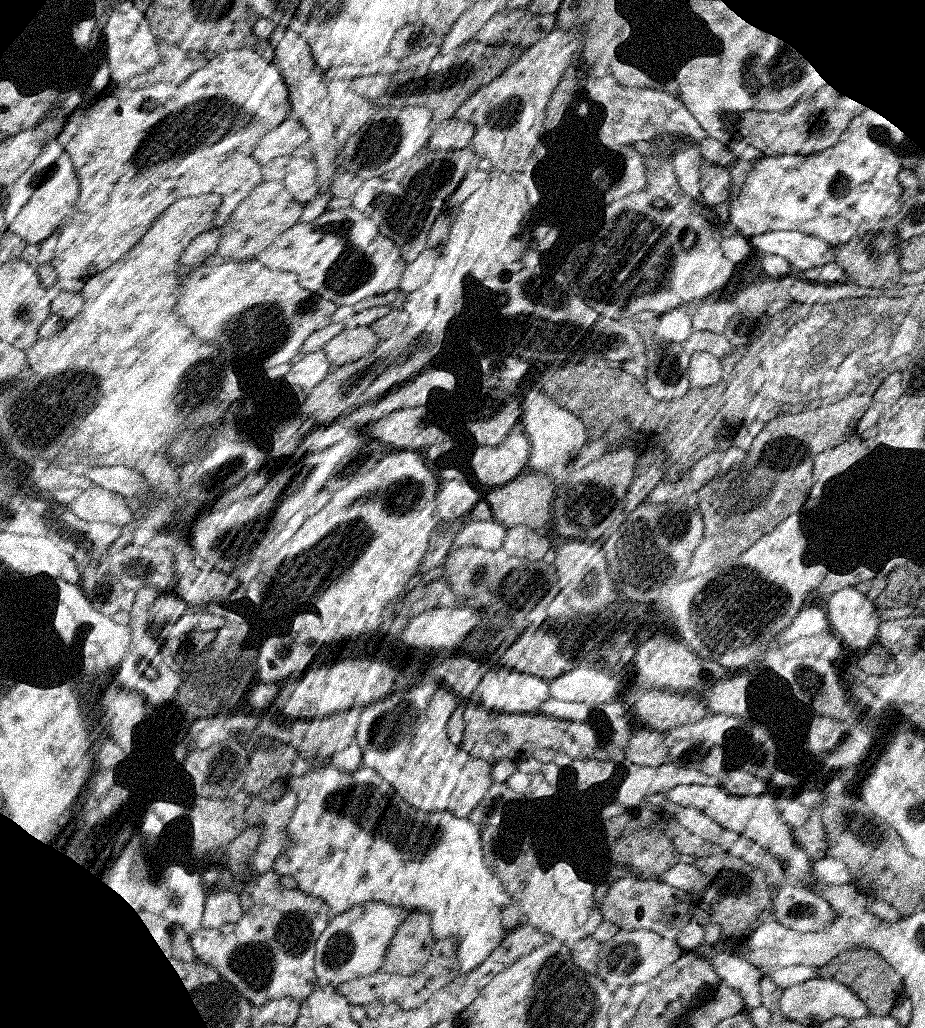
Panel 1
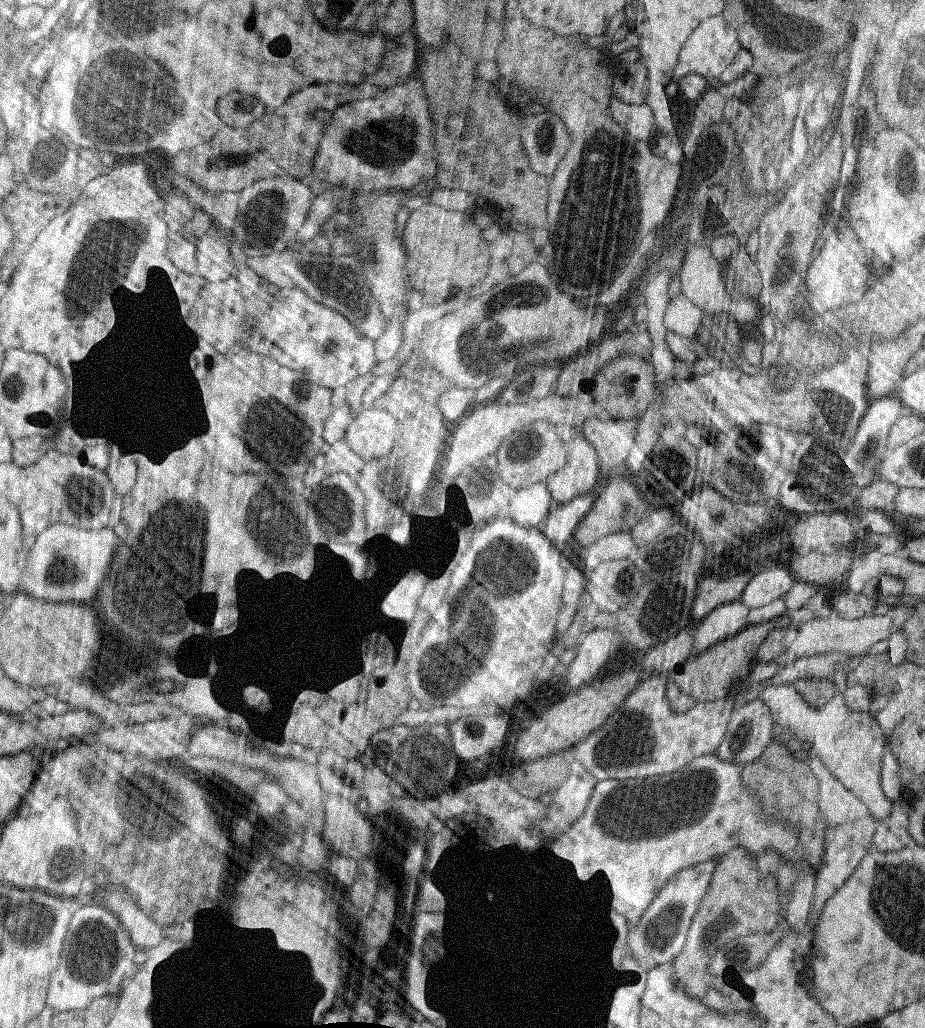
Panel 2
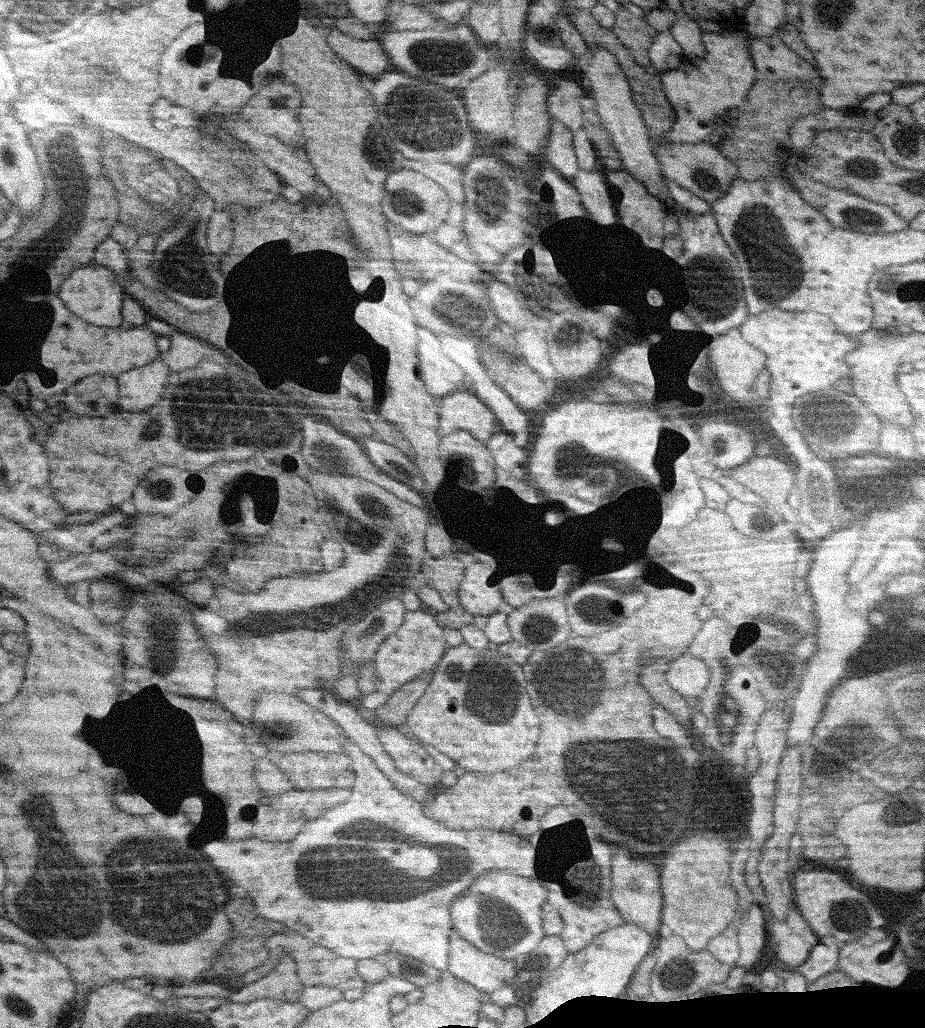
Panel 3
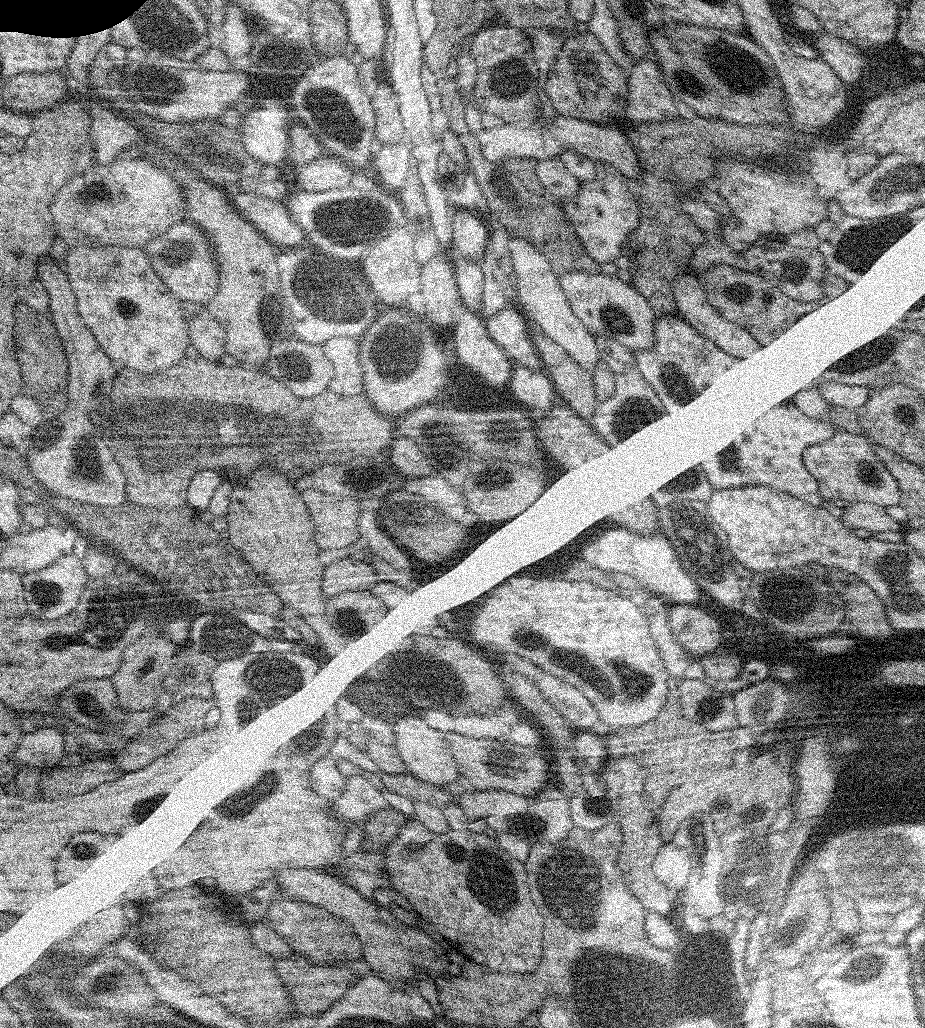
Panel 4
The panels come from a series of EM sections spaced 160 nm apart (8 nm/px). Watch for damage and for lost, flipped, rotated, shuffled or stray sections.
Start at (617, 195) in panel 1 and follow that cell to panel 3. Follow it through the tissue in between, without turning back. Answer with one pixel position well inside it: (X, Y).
(168, 489)

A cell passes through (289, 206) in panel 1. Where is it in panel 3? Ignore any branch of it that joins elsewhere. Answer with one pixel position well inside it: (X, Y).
(410, 758)

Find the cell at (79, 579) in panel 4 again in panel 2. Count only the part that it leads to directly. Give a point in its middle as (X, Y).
(637, 121)

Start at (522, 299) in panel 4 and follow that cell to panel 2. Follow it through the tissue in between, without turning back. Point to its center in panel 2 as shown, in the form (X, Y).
(815, 638)

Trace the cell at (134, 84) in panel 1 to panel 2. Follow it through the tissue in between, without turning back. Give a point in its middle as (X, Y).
(28, 211)

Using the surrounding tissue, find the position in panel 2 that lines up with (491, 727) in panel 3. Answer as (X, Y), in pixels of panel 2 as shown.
(235, 426)

